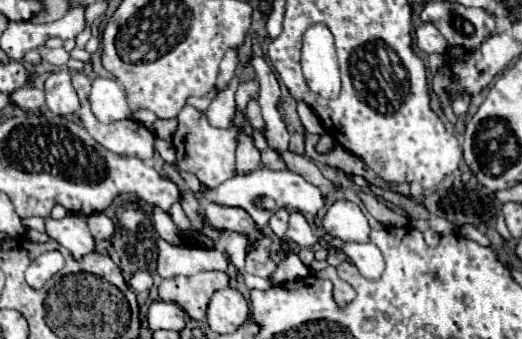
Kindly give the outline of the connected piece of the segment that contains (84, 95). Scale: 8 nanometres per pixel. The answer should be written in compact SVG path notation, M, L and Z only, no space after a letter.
M73 73L73 87L79 95L81 107L77 111L83 127L89 131L89 135L101 143L105 149L119 153L119 155L131 155L131 157L139 157L139 159L151 159L155 153L153 141L155 135L139 125L133 119L123 119L123 121L115 121L111 125L103 125L97 121L97 117L91 113L89 107L89 87L91 81L83 75L83 73Z

